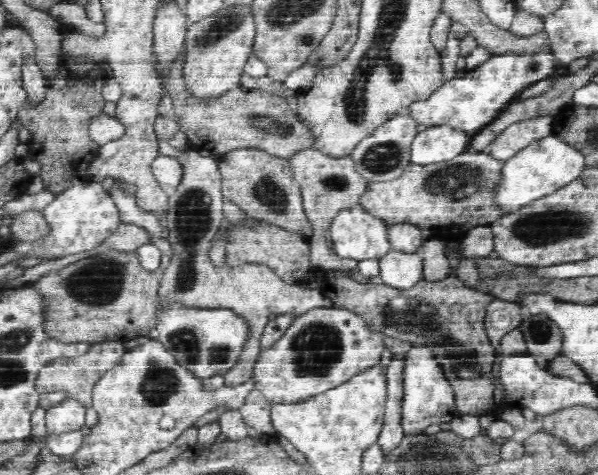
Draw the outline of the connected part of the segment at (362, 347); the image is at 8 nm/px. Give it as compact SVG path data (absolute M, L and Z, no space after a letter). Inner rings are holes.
M334 306L314 308L299 315L290 324L286 334L276 340L268 350L259 352L253 370L254 386L273 404L300 402L340 386L362 370L374 366L382 356L384 348L382 334L373 331L354 311Z

